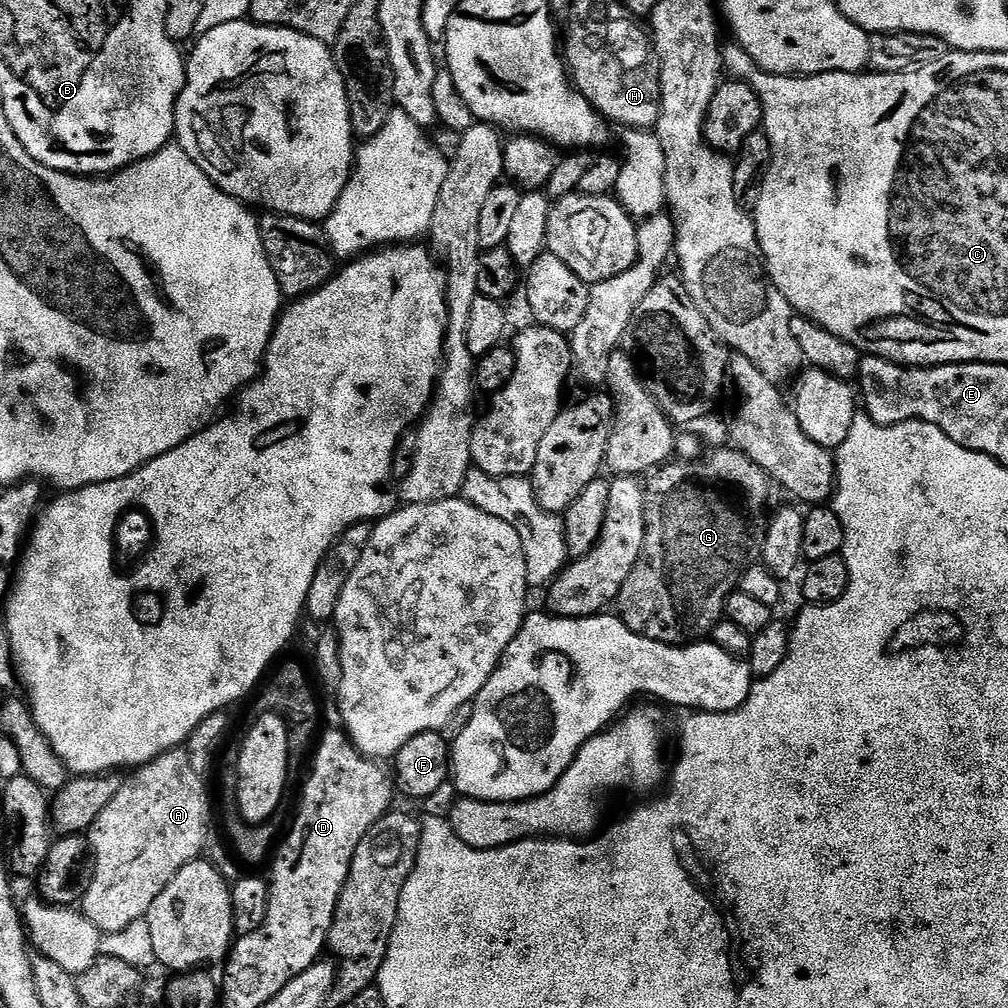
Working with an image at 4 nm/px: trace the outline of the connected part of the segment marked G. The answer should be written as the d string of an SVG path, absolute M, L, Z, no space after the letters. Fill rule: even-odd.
M731 446L707 452L687 462L661 464L652 469L646 480L646 538L630 578L622 582L614 608L631 632L654 642L683 646L711 637L714 626L725 619L724 607L730 594L739 589L742 574L764 555L766 530L773 511L772 477Z

